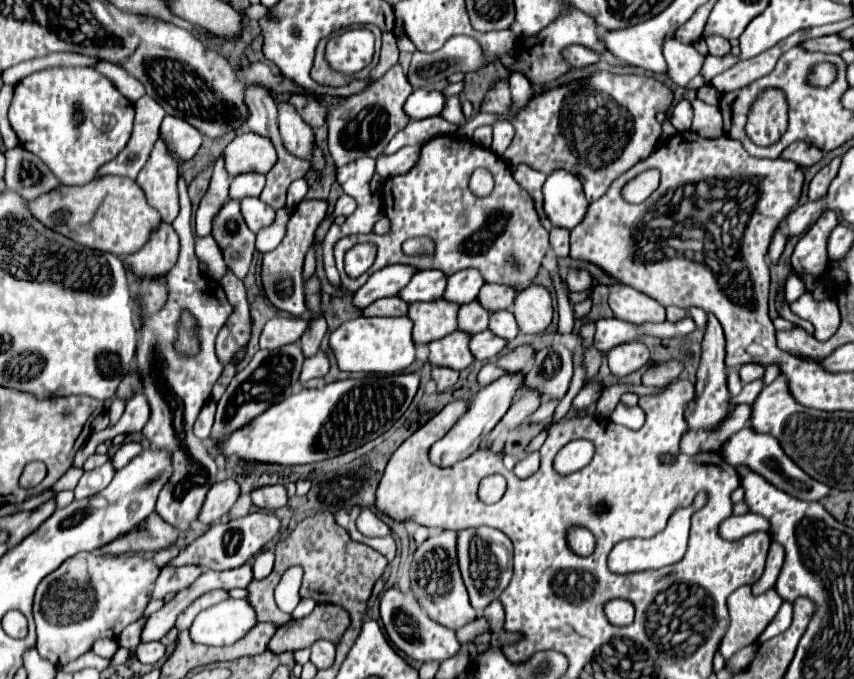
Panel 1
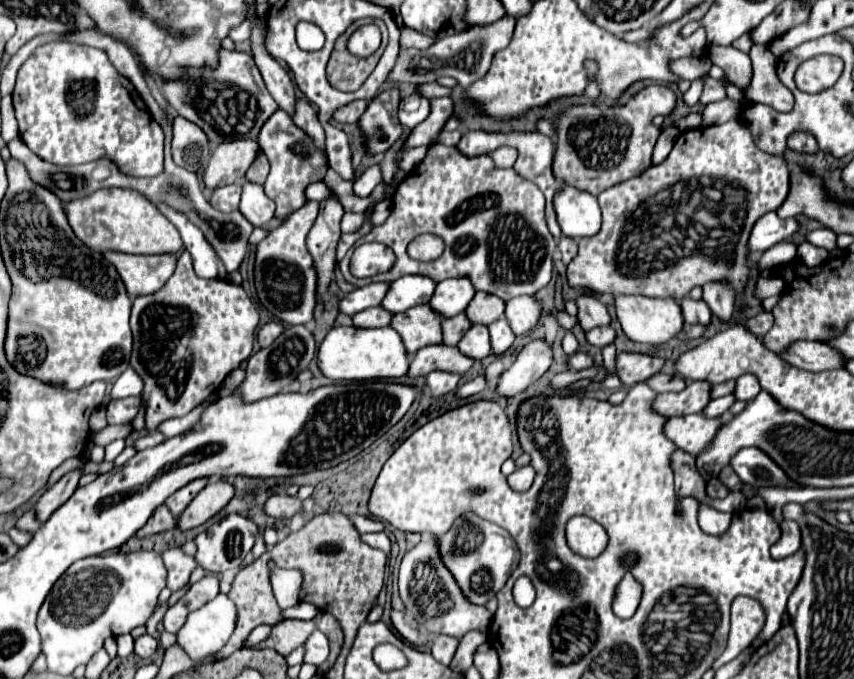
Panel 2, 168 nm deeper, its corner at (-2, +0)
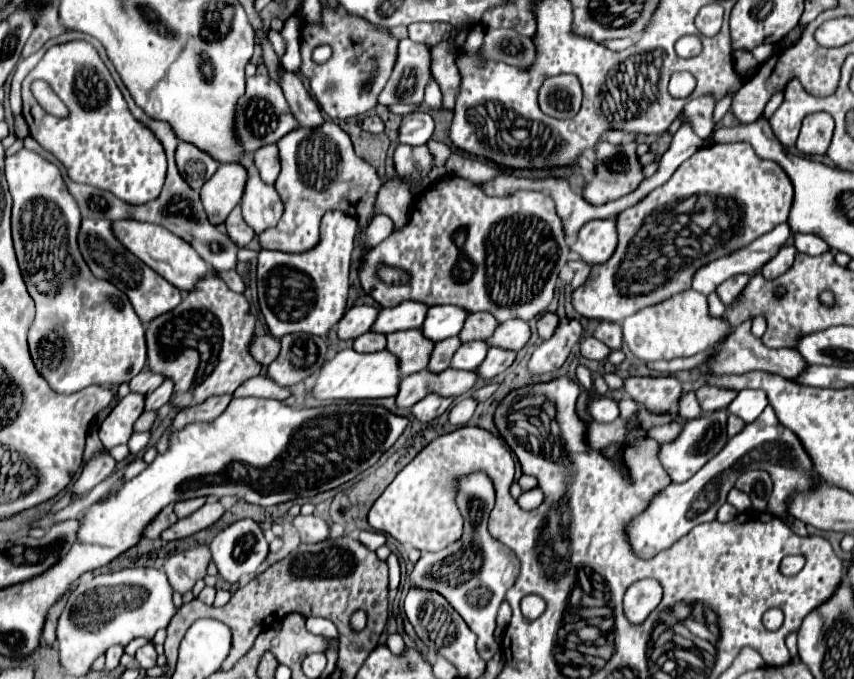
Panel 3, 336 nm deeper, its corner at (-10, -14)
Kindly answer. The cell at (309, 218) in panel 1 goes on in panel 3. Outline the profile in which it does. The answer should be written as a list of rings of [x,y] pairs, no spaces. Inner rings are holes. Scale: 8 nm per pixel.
[[[328,211],[322,217],[320,243],[300,255],[262,249],[258,253],[258,301],[266,325],[274,337],[286,333],[310,333],[324,337],[336,325],[348,301],[348,267],[354,249],[356,219],[344,211]]]

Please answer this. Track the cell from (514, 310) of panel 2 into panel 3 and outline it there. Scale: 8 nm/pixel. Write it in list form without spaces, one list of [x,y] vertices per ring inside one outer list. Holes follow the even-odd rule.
[[[510,319],[506,323],[500,323],[494,335],[486,341],[490,347],[502,347],[508,351],[520,351],[530,339],[530,327],[526,321]]]

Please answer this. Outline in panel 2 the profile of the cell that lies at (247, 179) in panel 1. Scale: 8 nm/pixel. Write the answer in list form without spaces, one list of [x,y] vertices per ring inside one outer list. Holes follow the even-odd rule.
[[[258,155],[256,161],[252,163],[252,167],[246,171],[246,181],[264,185],[266,177],[268,177],[268,159],[266,159],[266,155]]]

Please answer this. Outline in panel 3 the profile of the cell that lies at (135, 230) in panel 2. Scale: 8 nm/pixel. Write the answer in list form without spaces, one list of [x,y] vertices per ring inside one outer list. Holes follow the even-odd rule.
[[[114,221],[116,237],[148,267],[152,267],[158,275],[162,275],[168,283],[178,287],[180,291],[192,291],[198,279],[204,279],[210,267],[202,261],[202,257],[180,237],[174,233],[154,225],[154,223],[140,223],[140,221]]]

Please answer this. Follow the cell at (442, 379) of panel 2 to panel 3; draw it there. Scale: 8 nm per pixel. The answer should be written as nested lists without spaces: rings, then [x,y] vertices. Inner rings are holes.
[[[434,393],[434,395],[428,395],[422,401],[418,401],[410,411],[418,421],[428,423],[428,421],[440,417],[450,407],[450,403],[452,403],[450,397],[440,397]]]

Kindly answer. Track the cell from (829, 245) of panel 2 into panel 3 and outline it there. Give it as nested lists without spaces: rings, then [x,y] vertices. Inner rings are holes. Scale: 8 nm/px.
[[[810,233],[792,235],[792,237],[794,237],[796,249],[798,249],[800,253],[806,253],[806,255],[822,255],[822,253],[826,253],[826,251],[830,249],[822,239],[818,239],[818,237],[810,235]]]

